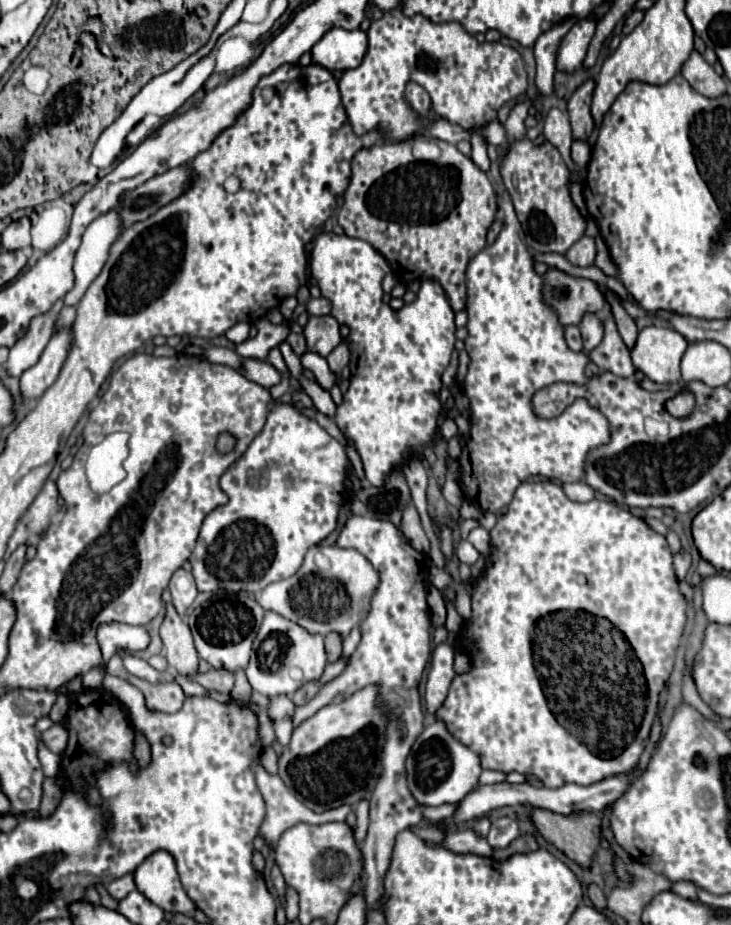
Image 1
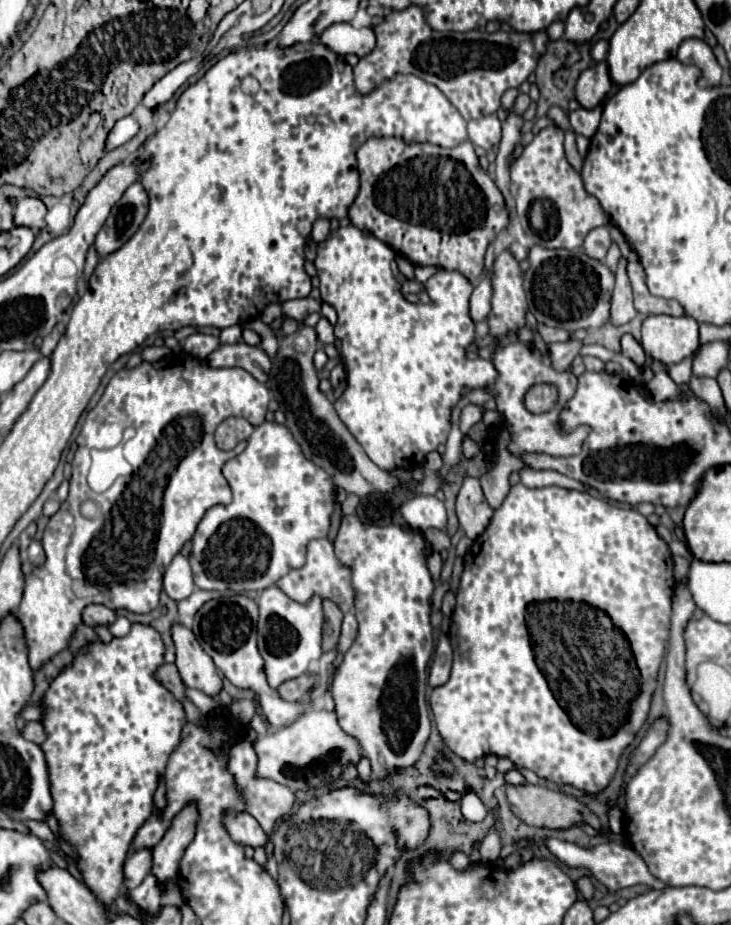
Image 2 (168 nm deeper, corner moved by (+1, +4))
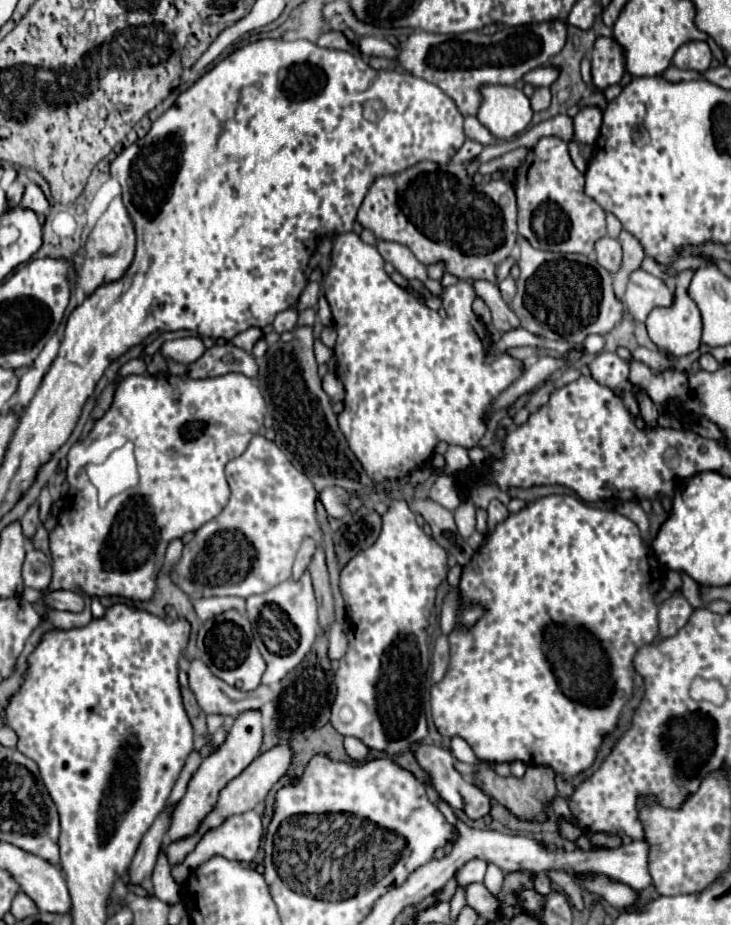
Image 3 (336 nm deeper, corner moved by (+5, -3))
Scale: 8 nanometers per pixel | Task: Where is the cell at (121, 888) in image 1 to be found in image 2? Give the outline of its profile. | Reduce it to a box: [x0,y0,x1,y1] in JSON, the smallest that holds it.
[125,848,151,890]

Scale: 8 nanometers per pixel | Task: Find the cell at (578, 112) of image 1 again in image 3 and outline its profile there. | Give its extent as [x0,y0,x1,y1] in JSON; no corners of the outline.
[591,37,625,91]

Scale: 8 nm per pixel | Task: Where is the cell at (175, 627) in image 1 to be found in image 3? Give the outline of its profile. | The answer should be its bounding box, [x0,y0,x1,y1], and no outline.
[187,659,275,715]

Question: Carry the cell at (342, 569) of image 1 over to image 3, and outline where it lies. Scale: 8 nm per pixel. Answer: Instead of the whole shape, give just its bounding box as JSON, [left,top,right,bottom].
[293,539,317,581]

